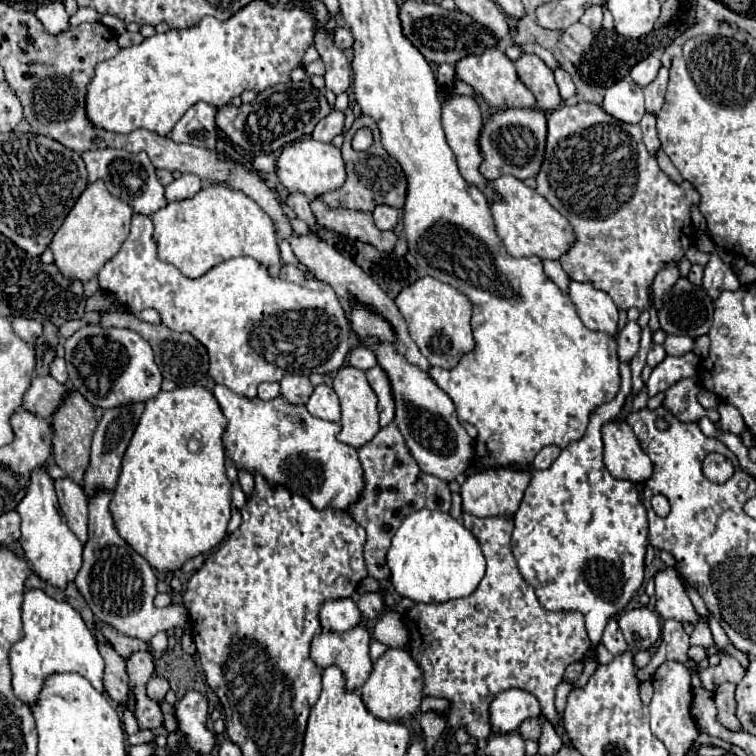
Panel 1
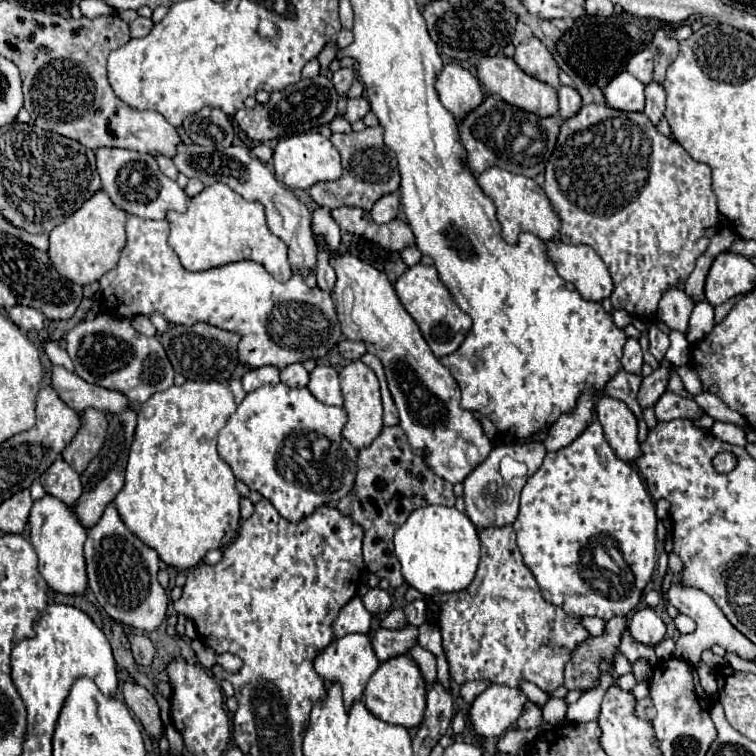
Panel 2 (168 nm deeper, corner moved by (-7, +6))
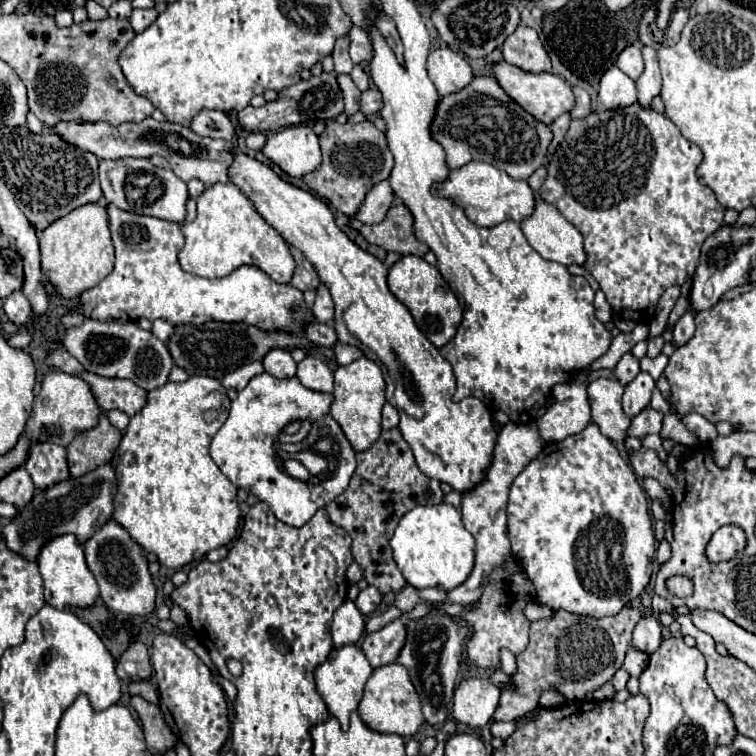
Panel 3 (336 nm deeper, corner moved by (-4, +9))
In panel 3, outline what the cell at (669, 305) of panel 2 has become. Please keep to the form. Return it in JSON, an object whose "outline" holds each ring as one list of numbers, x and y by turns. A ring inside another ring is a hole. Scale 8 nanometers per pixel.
{"outline":[[686,314,674,324,674,344,682,346,692,338,692,334,694,334,694,316]]}

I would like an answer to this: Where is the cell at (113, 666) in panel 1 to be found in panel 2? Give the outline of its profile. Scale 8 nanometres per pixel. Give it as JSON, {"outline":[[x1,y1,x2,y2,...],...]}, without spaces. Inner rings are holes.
{"outline":[[123,683,123,695,125,695,125,703,127,707,139,717,139,721,143,723,145,731,149,733,149,737,153,741,159,741,163,737,163,721,159,715,159,707,155,697,141,685,133,685,133,683]]}

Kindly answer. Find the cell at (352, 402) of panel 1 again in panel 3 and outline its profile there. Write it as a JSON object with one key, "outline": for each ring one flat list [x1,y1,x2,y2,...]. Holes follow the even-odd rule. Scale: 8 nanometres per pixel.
{"outline":[[358,358,356,362,348,366,340,366,334,372,334,404,332,404,330,414,340,424,340,428,344,430,346,438,350,440,356,452,366,450,380,436,380,430,382,430,380,412,382,412,384,402,386,402,384,378,378,364,374,364,372,360]]}

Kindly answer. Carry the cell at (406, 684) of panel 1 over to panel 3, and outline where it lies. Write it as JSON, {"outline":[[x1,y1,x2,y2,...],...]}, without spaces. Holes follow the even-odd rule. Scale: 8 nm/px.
{"outline":[[398,662,380,666,372,672,372,676,368,678,368,682,364,686,364,696,360,700,358,712,360,712,360,718,372,730,384,732,384,734,398,734,402,738,412,738,424,722,422,706,420,706,420,698,416,694,416,688,410,682,408,670]]}

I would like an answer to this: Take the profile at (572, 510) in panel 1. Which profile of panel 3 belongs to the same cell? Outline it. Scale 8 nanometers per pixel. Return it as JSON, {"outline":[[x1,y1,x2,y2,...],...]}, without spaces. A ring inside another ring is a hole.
{"outline":[[590,422,580,434,568,436,566,440,560,442,550,442,544,446,538,458,534,458,512,482,510,488,510,498,508,498,508,530,506,530,510,544,512,544,512,554,516,562,524,568,526,576,532,580,536,586,536,600,544,606,550,606,552,610,566,610,570,614,578,616,592,616,592,618,604,618,604,616,614,616,618,614,626,604,630,604,634,598,638,598,644,588,648,586,653,571,652,562,656,554,656,538,652,530,652,518,648,514,648,500,646,494,634,474,634,470,626,464,626,460,620,456,616,446,612,444,610,438,606,438,600,428]]}

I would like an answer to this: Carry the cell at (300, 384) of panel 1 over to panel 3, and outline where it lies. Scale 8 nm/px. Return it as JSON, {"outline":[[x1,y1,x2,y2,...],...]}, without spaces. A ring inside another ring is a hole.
{"outline":[[270,350,264,360,264,370,276,378,292,378,296,376,296,362,292,360,288,350]]}

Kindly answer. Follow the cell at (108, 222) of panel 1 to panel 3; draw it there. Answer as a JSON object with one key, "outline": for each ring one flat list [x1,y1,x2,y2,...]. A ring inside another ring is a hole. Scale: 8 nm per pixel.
{"outline":[[84,204,68,212,64,218,52,222,40,234,40,254,44,276,58,288,64,298,74,298,84,290,96,286,112,272,114,266,114,244,106,204]]}

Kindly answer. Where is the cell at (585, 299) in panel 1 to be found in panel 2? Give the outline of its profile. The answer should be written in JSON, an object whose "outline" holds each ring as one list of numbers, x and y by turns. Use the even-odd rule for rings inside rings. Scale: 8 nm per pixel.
{"outline":[[547,241,547,257,557,273,571,281,589,301,601,301,613,293,613,281,607,265,589,245,567,245,563,241]]}

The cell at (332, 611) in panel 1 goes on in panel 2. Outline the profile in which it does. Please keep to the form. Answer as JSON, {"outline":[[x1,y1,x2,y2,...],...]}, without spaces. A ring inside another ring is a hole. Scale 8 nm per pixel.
{"outline":[[353,597,341,611,333,625,335,637,345,637,347,633,367,633,371,627,371,613,365,609,361,597]]}

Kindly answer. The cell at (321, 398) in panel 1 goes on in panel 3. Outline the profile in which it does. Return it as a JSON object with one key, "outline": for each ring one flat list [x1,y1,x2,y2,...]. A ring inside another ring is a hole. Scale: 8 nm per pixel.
{"outline":[[306,356,300,364,298,364,298,374,300,382,316,392,326,392,332,394,334,390,334,376,332,370,328,368,328,364,324,364,322,360,314,358,314,356]]}

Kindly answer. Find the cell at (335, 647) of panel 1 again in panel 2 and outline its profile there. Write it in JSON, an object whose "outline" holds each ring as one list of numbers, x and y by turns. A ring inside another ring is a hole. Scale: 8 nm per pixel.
{"outline":[[363,633,345,635,341,639,335,639,315,659,315,671,319,673,319,677,323,677,327,683,341,685,341,689,343,689,343,701,345,701,347,709,351,709,351,705,363,697,365,685,367,685,369,677,377,671,377,667,379,667,379,661,377,661,375,653,373,653,371,641]]}

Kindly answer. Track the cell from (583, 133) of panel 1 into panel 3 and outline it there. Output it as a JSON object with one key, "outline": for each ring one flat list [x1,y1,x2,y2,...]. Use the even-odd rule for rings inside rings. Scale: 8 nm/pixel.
{"outline":[[640,104,592,112,572,120,564,142,552,154,546,168,548,176,538,196,558,208,558,212,582,232,584,250,588,254,584,268,600,284,616,316,648,324,656,314,662,292,668,286,684,284,684,280,694,274,702,244,724,224,726,208,720,206,720,202,716,204,714,192,696,176,702,158,702,150,688,142,664,114,656,114,652,108]]}

